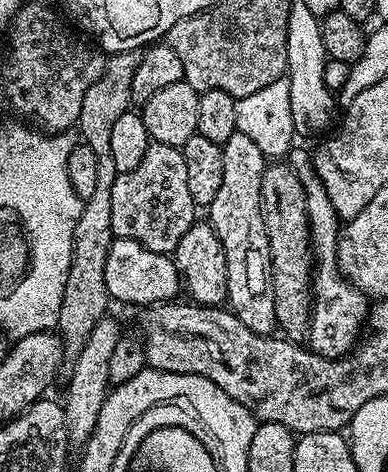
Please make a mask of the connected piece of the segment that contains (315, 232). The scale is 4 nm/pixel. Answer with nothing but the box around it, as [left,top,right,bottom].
[288,146,368,360]

